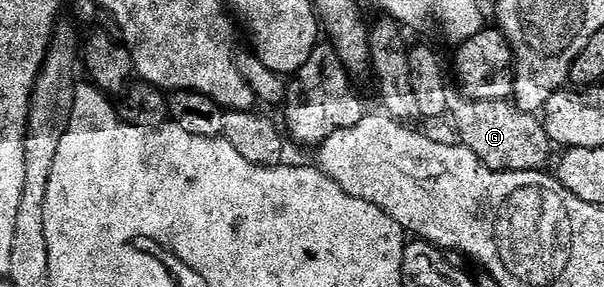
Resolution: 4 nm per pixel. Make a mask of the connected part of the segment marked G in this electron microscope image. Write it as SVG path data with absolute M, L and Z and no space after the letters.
M452 93L448 96L447 114L452 115L456 135L460 138L457 140L491 171L538 171L547 168L548 158L549 163L553 158L554 144L543 122L535 114L520 111L515 102L499 99L493 103L480 103Z

